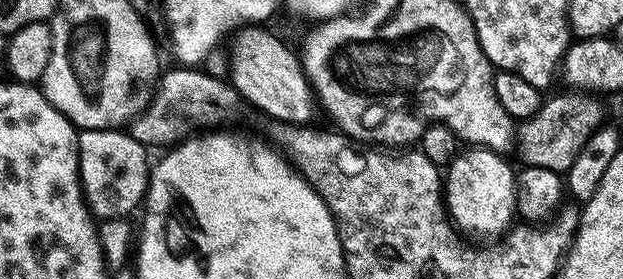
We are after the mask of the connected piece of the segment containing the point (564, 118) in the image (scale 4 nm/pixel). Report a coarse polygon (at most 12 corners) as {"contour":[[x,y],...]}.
{"contour":[[564,89],[518,127],[527,166],[569,171],[605,126],[595,94]]}

